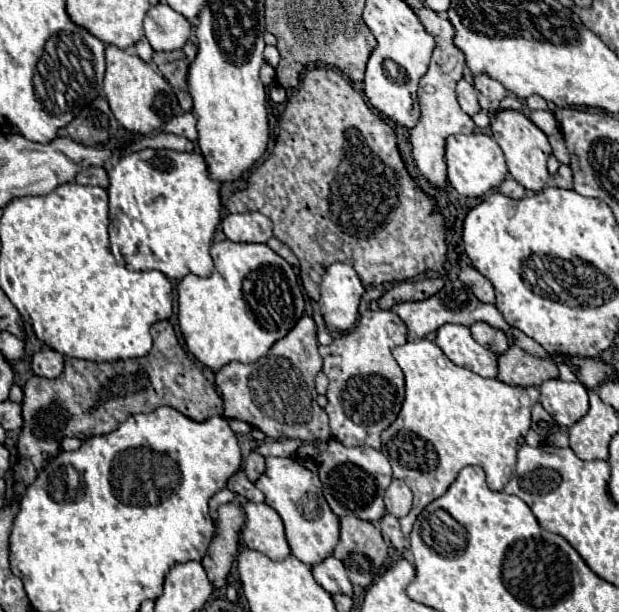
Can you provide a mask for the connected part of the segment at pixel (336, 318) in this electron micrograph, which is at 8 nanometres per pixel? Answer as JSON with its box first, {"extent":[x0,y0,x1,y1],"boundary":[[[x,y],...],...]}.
{"extent":[322,262,364,330],"boundary":[[[334,262],[322,276],[322,316],[328,326],[348,330],[356,324],[364,286],[350,264]]]}

